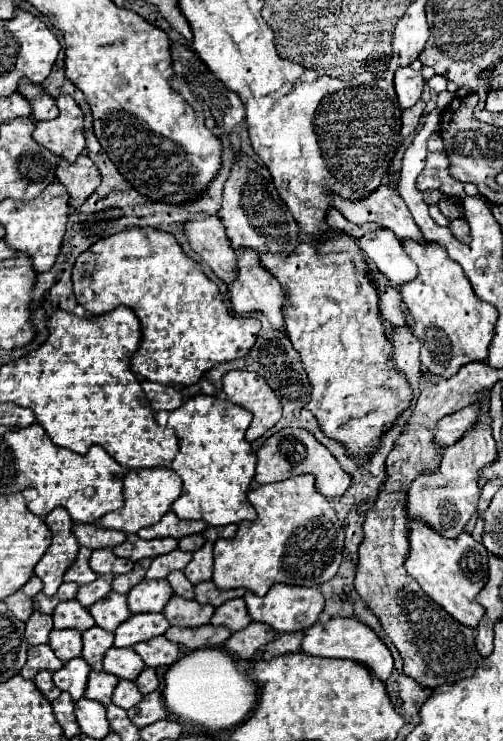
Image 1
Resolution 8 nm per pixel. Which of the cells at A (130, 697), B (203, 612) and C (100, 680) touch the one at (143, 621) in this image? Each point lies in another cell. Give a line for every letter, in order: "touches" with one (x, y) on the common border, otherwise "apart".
A: apart
B: touches (165, 617)
C: apart

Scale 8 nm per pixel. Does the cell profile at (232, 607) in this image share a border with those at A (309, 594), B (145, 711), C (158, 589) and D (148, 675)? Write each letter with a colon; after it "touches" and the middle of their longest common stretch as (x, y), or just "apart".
A: touches (247, 609)
B: apart
C: apart
D: apart

